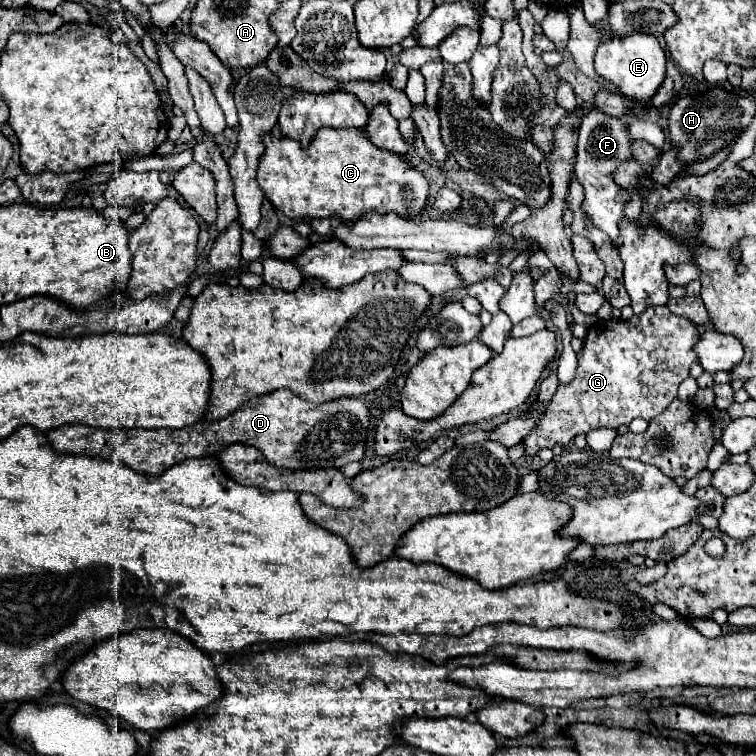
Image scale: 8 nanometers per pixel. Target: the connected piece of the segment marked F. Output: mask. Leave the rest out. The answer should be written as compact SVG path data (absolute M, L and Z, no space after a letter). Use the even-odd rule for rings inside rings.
M600 110L588 112L580 124L580 140L578 140L578 148L576 148L576 166L574 166L574 174L586 192L580 208L586 214L586 218L598 230L604 230L612 240L618 236L618 220L624 216L622 206L630 198L626 188L622 188L614 182L614 172L622 162L634 160L632 158L632 140L634 138L630 136L630 132L626 130L626 126L622 124L620 118L606 116Z

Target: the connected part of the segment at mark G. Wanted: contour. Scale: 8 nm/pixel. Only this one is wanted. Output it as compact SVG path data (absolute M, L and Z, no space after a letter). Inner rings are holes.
M648 306L644 314L632 320L598 320L588 328L584 350L578 356L576 378L570 384L560 384L552 396L544 418L536 424L534 432L524 438L526 454L536 456L540 448L554 448L556 444L566 446L574 436L588 434L596 428L618 428L630 424L634 418L652 420L656 418L678 394L680 382L690 374L690 366L698 362L694 346L700 340L700 332L694 322L684 316L676 316L668 306Z

